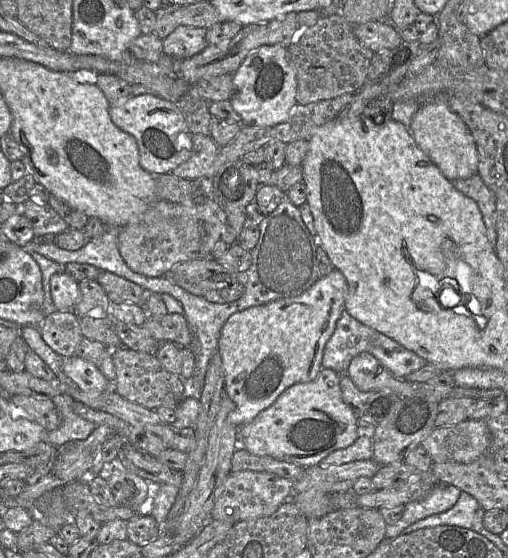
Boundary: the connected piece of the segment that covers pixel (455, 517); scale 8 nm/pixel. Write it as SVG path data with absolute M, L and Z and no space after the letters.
M462 491L458 501L451 509L413 523L404 529L402 534L409 534L416 530L440 525L459 526L472 529L475 514L480 508L480 504L473 496Z

